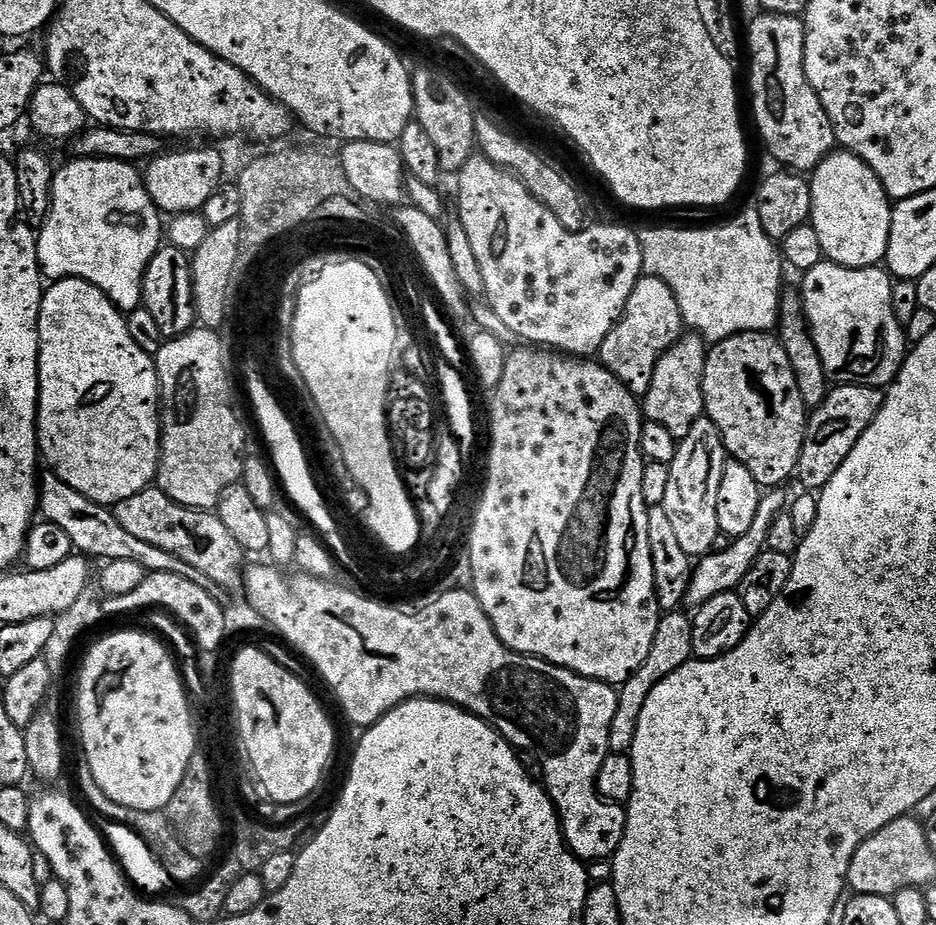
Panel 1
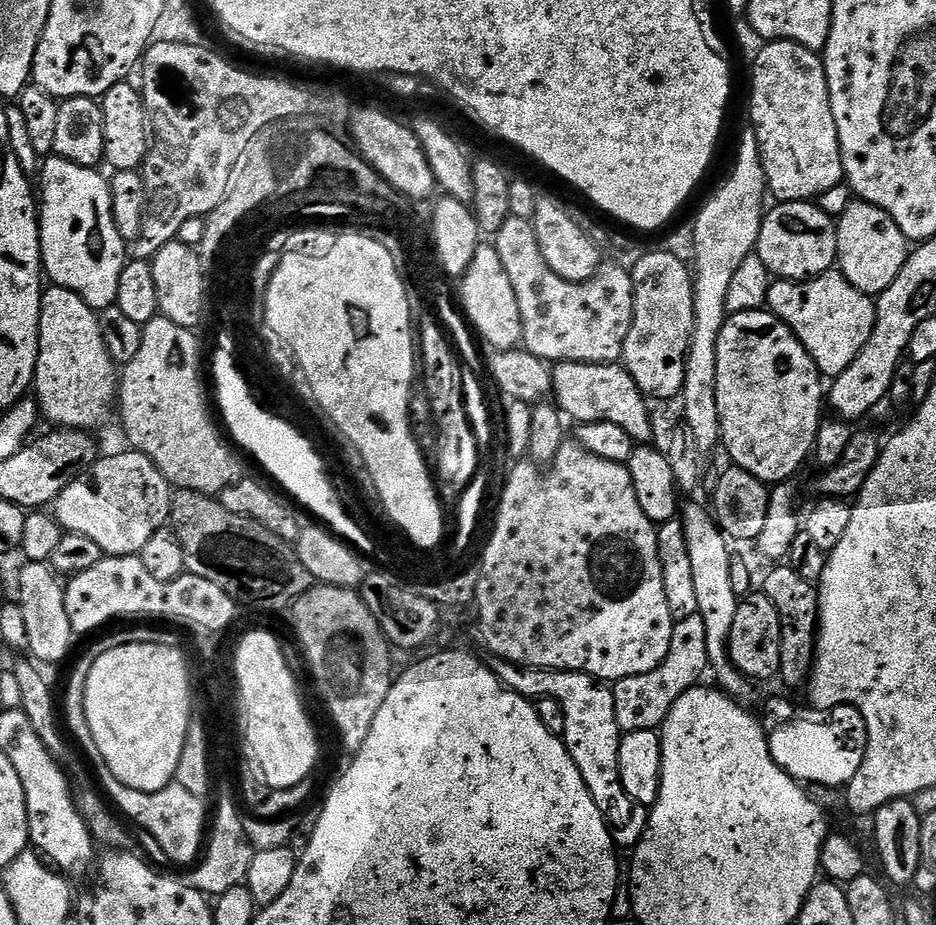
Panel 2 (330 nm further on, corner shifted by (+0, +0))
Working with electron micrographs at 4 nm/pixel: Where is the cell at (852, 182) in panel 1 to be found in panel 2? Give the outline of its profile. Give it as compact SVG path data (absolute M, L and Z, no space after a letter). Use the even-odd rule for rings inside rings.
M852 202L836 220L838 270L859 292L879 297L898 278L898 270L908 261L910 241L898 230L894 218L873 204Z

